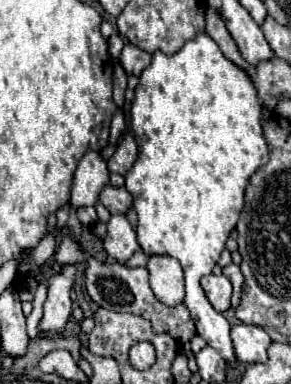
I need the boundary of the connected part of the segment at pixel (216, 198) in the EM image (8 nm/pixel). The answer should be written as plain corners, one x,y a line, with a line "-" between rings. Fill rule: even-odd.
198,33
196,39
188,41
174,55
156,51
150,67
140,75
130,109
130,127
136,135
138,159
126,175
126,189
134,197
134,209
138,213
138,245
146,255
170,255
180,261
186,277
186,307
196,323
196,331
210,347
220,351
228,363
236,361
230,325
206,299
200,279
212,273
220,253
226,249
226,239
234,231
244,207
244,189
250,175
258,171
264,161
268,163
260,111
262,103
250,77
222,55
206,33

